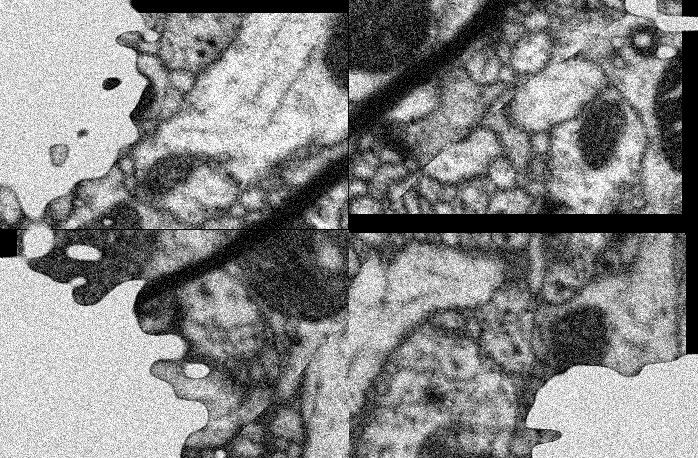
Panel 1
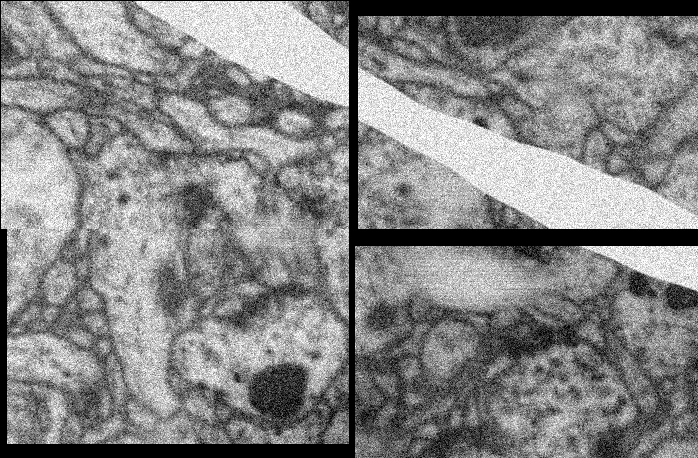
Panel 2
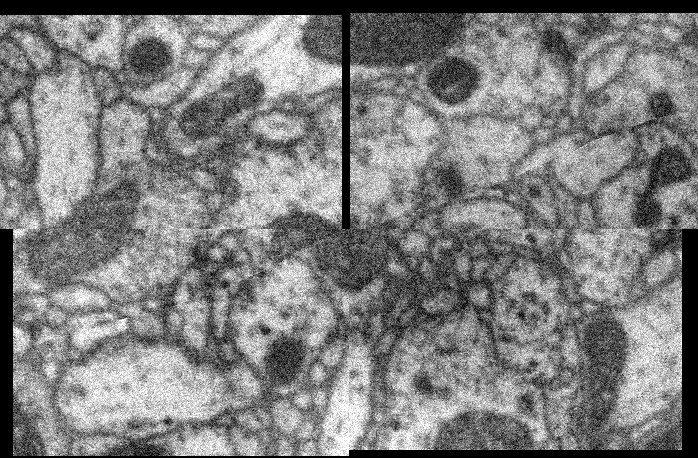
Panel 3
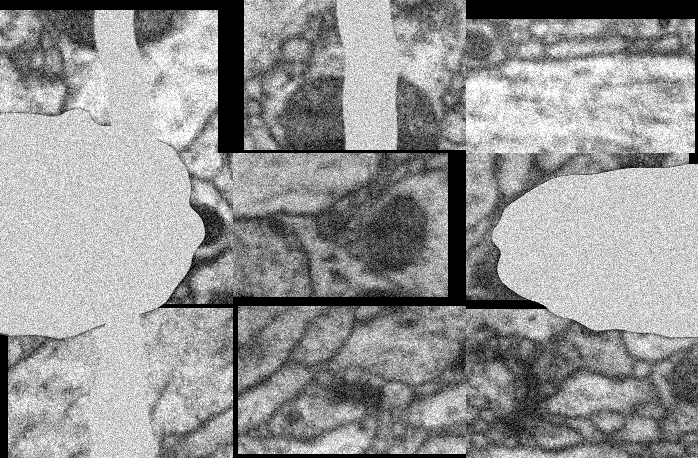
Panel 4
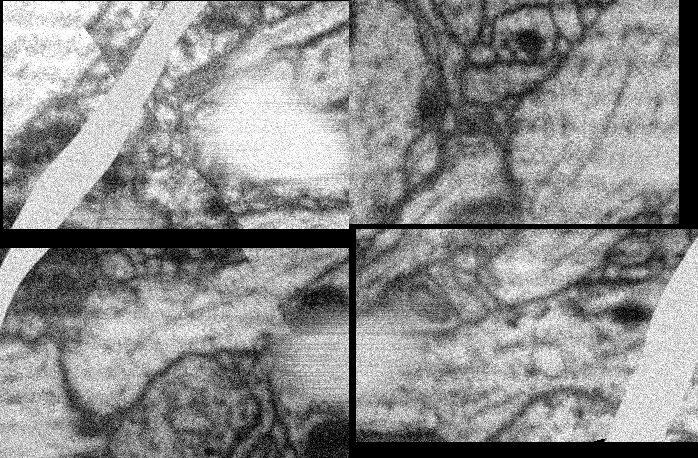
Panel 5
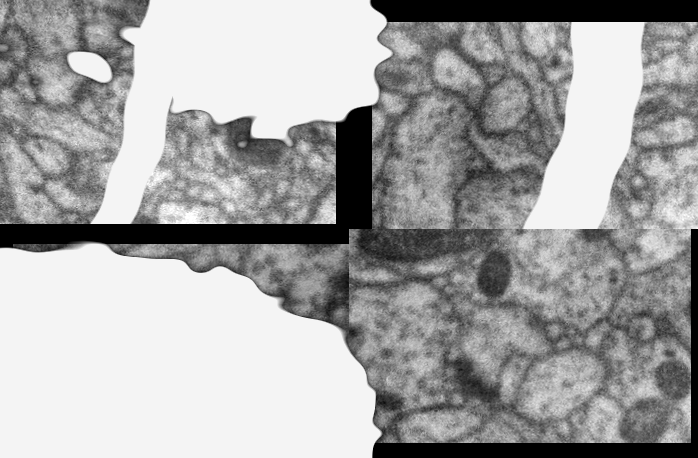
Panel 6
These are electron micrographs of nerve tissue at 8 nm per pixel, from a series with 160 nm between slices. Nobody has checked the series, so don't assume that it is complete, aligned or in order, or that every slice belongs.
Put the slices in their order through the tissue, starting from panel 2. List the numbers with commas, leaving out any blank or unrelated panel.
2, 6, 3, 1, 4, 5

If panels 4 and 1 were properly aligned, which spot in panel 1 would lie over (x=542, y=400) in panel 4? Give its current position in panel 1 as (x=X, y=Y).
(x=453, y=159)

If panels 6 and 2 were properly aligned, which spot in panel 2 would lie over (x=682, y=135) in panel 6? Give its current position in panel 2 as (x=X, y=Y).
(x=334, y=151)

